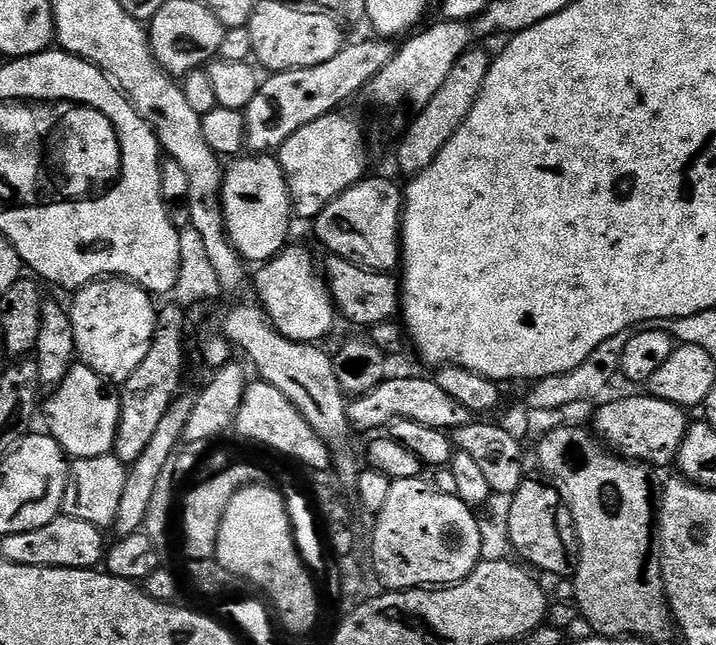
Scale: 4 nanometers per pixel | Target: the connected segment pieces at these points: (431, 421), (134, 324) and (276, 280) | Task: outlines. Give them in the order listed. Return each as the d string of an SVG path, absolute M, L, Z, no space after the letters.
M394 376L385 378L377 388L370 390L370 394L348 400L348 422L355 431L357 428L360 432L376 434L396 420L422 422L422 426L445 430L455 430L473 423L473 412L466 410L462 402L450 398L450 394L445 394L434 378L428 377L427 380L424 376Z
M101 278L93 280L85 288L75 293L70 307L70 315L74 322L74 342L79 363L84 364L94 374L109 382L122 382L138 370L138 366L150 354L150 342L154 338L157 305L152 305L153 297L144 288L123 278Z
M285 247L272 260L255 269L254 296L269 322L286 338L297 340L299 344L316 344L331 330L332 323L338 320L338 313L318 260L316 264L306 249L292 247Z

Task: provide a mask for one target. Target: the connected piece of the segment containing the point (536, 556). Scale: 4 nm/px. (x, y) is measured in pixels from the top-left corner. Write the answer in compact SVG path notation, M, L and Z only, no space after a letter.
M526 478L520 483L520 489L512 495L508 524L511 551L517 552L521 556L519 559L537 573L549 572L552 576L571 577L578 559L572 511L565 504L559 487L540 480Z

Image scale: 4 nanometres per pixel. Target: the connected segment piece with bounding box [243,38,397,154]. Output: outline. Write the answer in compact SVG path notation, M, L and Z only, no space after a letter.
M371 39L360 40L357 44L345 43L344 48L338 50L338 54L334 54L334 58L330 58L330 62L322 62L322 66L291 68L285 72L271 73L261 83L258 94L254 94L254 102L250 102L250 106L243 111L244 148L252 154L275 153L286 142L286 138L290 138L290 134L302 130L302 126L306 126L326 114L337 111L351 96L358 95L363 88L365 91L371 85L372 79L382 70L382 66L386 66L386 62L390 62L390 58L394 58L397 50L397 45L391 39Z

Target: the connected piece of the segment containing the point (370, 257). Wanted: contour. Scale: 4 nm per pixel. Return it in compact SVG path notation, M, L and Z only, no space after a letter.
M359 180L350 190L330 201L316 215L314 227L320 244L333 256L353 260L371 272L391 273L402 264L400 225L404 211L404 193L401 185L388 180Z

